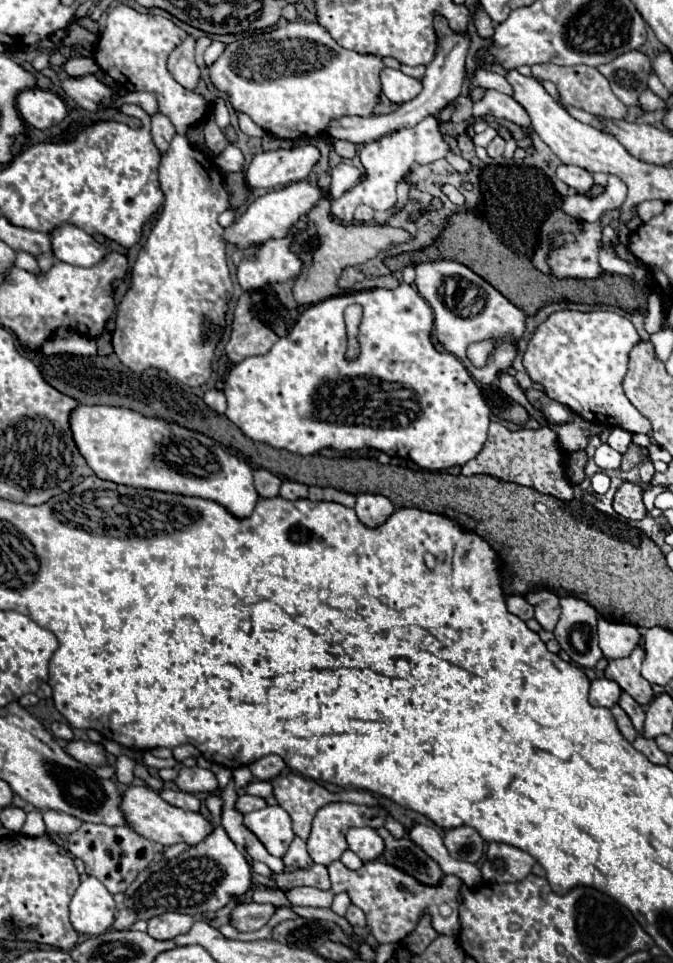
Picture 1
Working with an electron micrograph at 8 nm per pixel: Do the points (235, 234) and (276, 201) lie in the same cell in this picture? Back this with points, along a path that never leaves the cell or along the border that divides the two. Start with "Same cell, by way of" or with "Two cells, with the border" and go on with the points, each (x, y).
Same cell, by way of (254, 215)

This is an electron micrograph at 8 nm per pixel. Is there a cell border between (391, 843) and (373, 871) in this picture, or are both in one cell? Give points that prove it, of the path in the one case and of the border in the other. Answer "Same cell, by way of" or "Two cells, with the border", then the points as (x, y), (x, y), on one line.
Two cells, with the border (385, 862), (395, 866), (402, 873), (415, 878), (422, 885), (440, 886), (446, 875)

